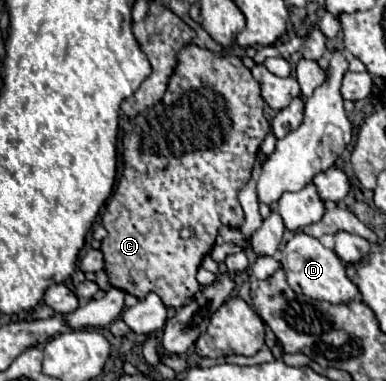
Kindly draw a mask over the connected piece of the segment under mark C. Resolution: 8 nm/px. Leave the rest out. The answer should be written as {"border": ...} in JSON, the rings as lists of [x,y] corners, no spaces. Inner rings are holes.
{"border":[[[196,43],[178,51],[166,95],[158,105],[138,115],[132,129],[122,139],[122,179],[102,211],[102,225],[108,231],[108,237],[102,241],[100,251],[104,253],[106,273],[114,287],[136,295],[138,299],[144,299],[148,293],[158,293],[166,307],[174,309],[180,309],[194,297],[194,293],[198,293],[200,283],[196,281],[196,271],[204,255],[212,251],[222,221],[224,227],[232,229],[242,227],[244,223],[238,193],[250,181],[258,147],[270,133],[264,107],[266,101],[260,95],[258,81],[238,57],[218,57]],[[140,167],[146,167],[146,173],[136,171]],[[182,227],[190,227],[194,231],[190,239],[180,237]]]}

